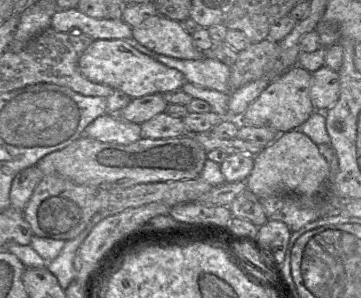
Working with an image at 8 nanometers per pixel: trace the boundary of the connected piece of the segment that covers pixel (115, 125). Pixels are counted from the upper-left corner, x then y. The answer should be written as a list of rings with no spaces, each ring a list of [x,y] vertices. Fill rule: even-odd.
[[[104,114],[85,128],[83,137],[104,143],[128,145],[142,138],[141,126]]]

